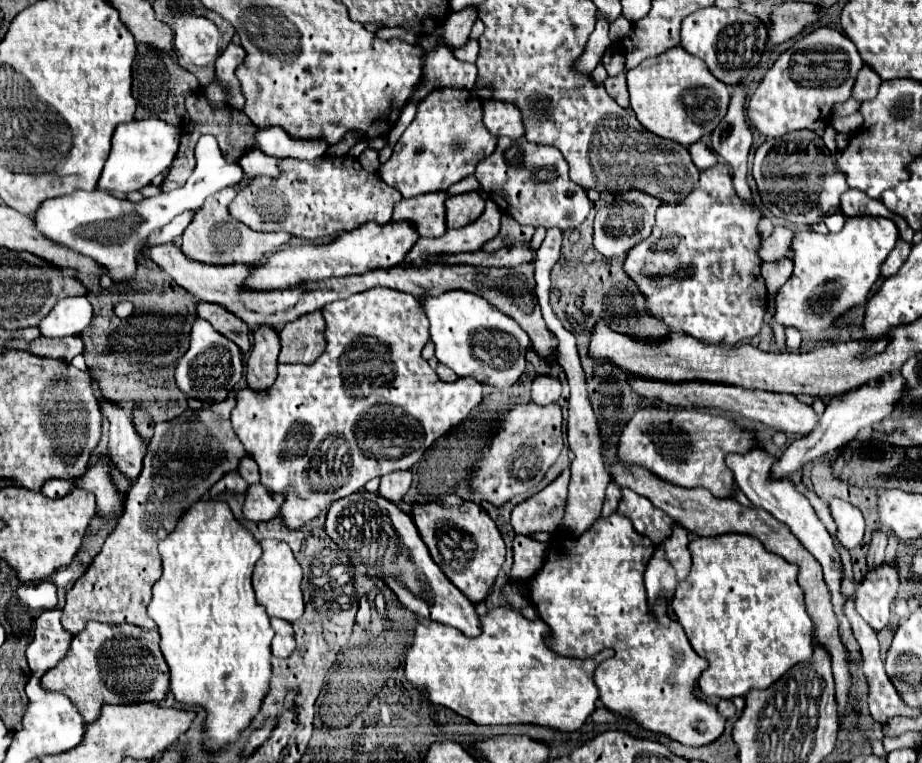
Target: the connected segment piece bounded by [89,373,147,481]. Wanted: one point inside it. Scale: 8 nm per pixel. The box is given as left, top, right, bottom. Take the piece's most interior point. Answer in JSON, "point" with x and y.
{"point":[126,449]}

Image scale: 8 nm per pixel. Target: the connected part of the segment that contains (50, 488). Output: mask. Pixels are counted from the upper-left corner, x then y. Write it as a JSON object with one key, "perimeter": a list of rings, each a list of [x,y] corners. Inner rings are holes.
{"perimeter":[[[51,479],[43,485],[43,493],[47,497],[53,497],[53,499],[61,499],[67,491],[73,491],[75,489],[75,483],[73,481],[59,481],[59,479]]]}

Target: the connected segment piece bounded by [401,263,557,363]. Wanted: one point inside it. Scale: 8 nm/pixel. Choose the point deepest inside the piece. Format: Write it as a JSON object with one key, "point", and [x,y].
{"point":[509,291]}

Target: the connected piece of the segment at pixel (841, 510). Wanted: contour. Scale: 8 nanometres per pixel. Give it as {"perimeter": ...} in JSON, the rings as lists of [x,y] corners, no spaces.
{"perimeter":[[[843,499],[829,501],[829,511],[837,525],[837,541],[845,549],[857,547],[861,543],[863,531],[865,531],[865,519],[863,519],[861,511]]]}

